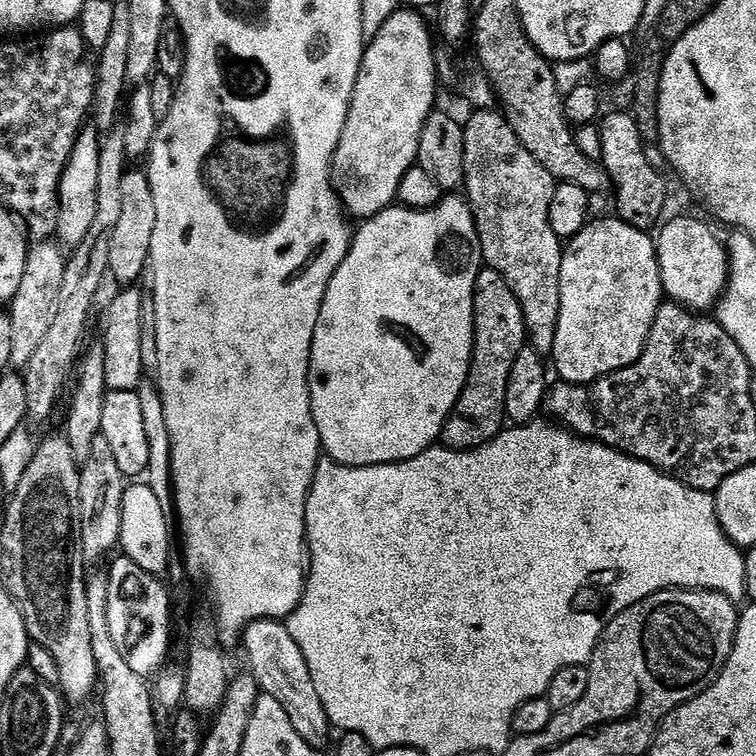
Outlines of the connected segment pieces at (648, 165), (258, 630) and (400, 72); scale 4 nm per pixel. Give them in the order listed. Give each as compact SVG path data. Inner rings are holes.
M627 111L607 116L603 117L599 130L604 154L602 167L610 181L610 188L616 191L615 215L630 226L648 232L661 223L660 215L668 204L668 188L664 185L659 170L652 165L652 160L648 157L649 149L638 132L635 118Z
M256 622L244 634L244 648L248 651L248 664L252 667L250 676L259 684L261 693L274 698L274 702L286 710L290 722L294 722L294 730L298 730L308 744L323 749L330 721L322 706L322 698L318 698L318 686L314 686L310 666L292 637L291 627L284 622Z
M396 10L379 35L364 49L350 114L332 166L334 187L343 211L349 217L357 216L360 222L372 220L397 203L400 184L417 163L422 132L437 107L438 55L432 49L432 32L419 11L403 11Z

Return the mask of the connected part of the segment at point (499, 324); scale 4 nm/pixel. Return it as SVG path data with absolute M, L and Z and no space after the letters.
M481 271L476 283L474 367L458 414L448 421L446 441L449 449L471 452L486 448L505 431L508 383L512 380L512 372L518 367L518 358L525 355L528 339L528 323L514 290L510 290L502 274Z

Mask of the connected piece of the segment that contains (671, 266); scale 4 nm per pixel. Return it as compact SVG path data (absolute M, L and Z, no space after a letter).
M680 216L666 224L659 229L660 236L655 237L665 297L697 314L707 313L707 308L715 309L729 283L729 251L725 241L712 233L711 223L703 224L692 216Z

